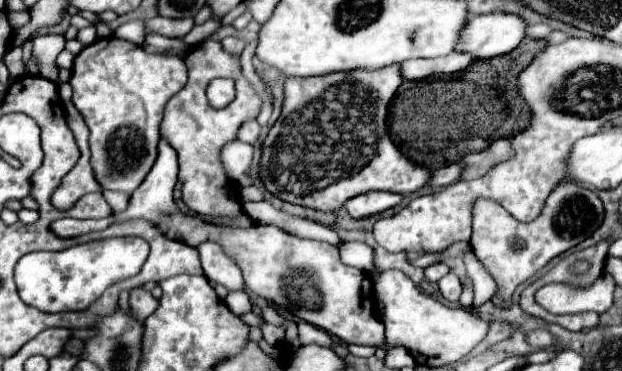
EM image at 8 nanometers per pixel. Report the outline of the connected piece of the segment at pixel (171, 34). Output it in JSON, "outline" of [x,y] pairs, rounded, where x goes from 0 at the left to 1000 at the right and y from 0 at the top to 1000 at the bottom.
{"outline":[[[249,43],[233,59],[233,97],[236,92],[259,92],[268,102],[294,102],[310,75],[310,49],[294,54],[275,54],[262,43]]]}

